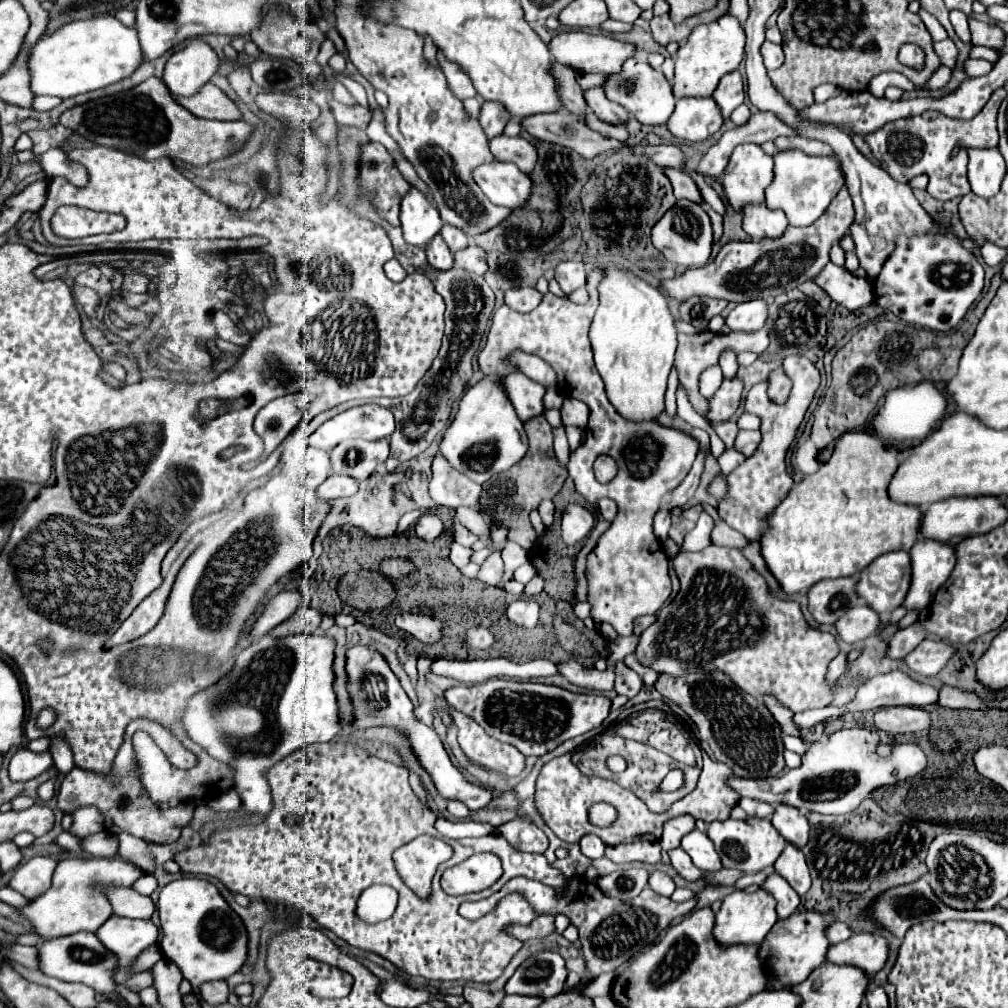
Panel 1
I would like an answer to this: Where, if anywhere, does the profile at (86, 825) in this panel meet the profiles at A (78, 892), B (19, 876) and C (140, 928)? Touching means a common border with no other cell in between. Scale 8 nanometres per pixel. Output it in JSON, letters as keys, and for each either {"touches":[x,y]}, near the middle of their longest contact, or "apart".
{"A":"apart","B":"apart","C":"apart"}

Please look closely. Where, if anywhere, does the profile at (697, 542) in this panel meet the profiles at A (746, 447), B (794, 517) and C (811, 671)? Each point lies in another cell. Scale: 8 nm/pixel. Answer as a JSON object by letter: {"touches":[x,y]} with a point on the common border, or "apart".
{"A":"apart","B":"apart","C":{"touches":[697,550]}}

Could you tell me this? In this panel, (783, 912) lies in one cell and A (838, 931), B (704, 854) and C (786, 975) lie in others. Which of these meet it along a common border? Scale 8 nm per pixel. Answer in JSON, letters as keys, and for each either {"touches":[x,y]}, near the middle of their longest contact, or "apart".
{"A":"apart","B":"apart","C":{"touches":[787,917]}}

